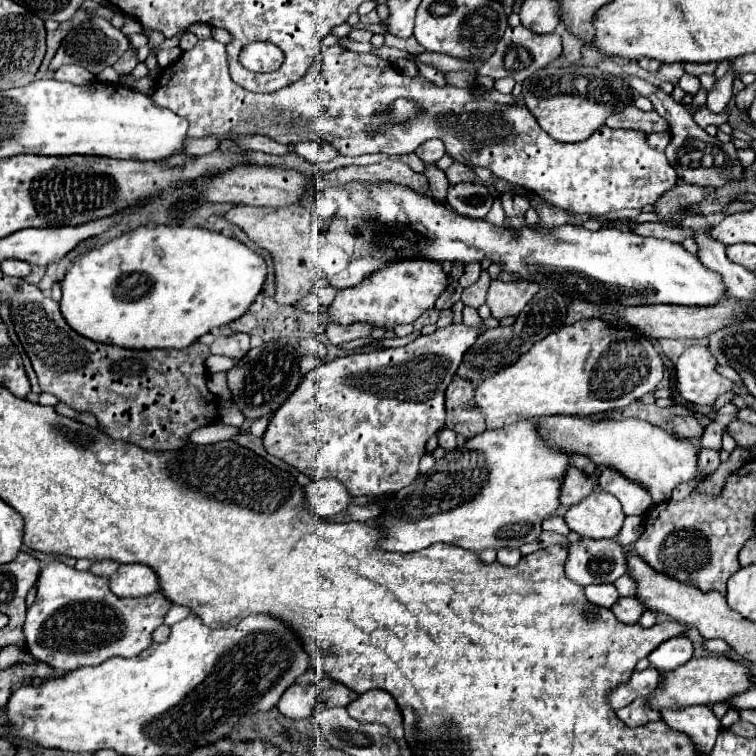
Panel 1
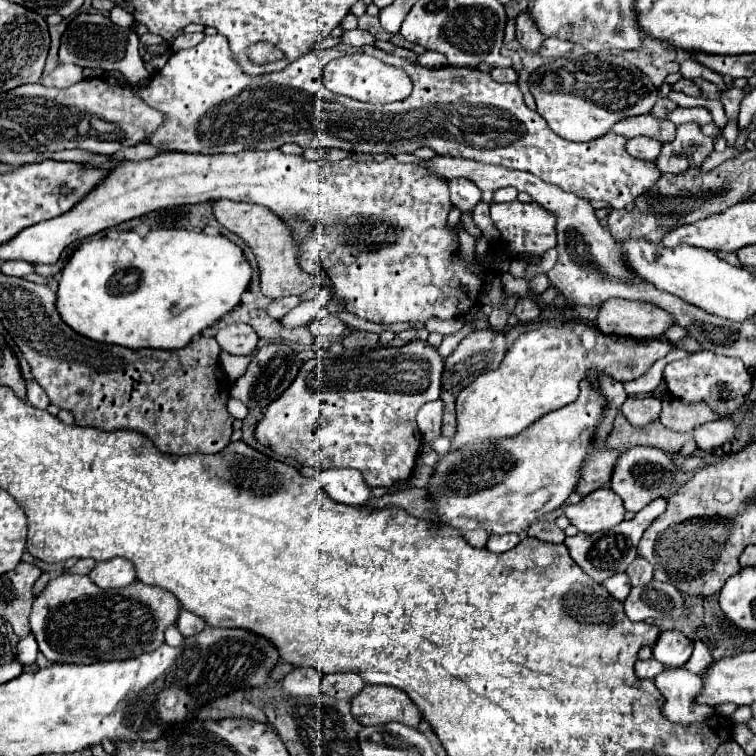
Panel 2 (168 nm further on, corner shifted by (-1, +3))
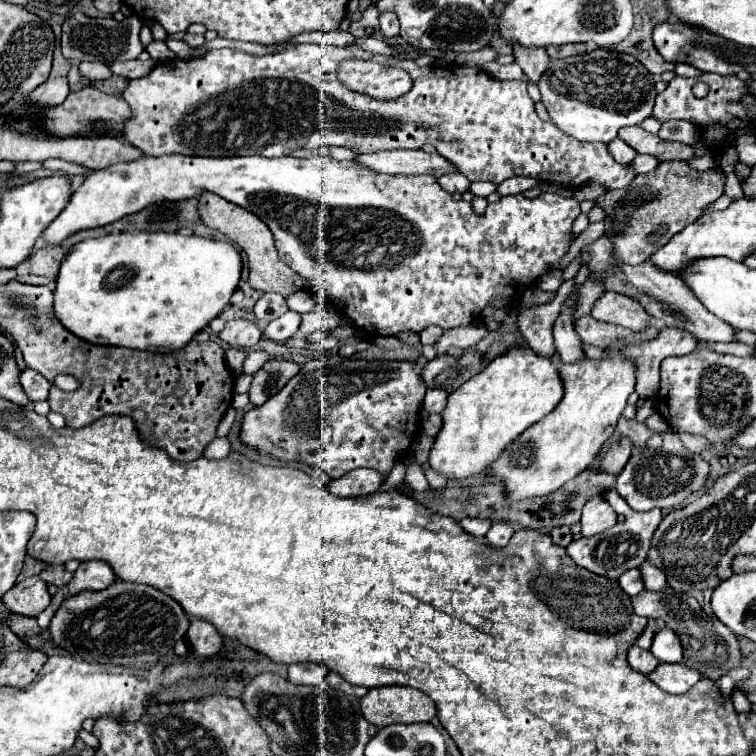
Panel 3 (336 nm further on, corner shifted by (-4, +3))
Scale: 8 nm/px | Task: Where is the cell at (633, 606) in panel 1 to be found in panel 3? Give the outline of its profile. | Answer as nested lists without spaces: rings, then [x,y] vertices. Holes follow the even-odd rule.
[[[664,588],[662,592],[642,590],[638,596],[632,598],[632,606],[634,606],[634,612],[638,616],[662,618],[666,622],[666,626],[672,628],[682,642],[682,648],[684,648],[682,662],[686,666],[698,670],[704,678],[716,680],[724,672],[740,666],[742,654],[740,654],[740,646],[738,646],[734,632],[730,632],[730,628],[726,628],[718,618],[706,616],[706,612],[700,608],[700,604],[694,596],[678,594],[672,588]]]

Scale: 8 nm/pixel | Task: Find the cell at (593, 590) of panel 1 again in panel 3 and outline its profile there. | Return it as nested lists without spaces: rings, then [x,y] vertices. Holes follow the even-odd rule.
[[[634,568],[634,570],[626,570],[620,580],[618,580],[620,588],[628,594],[628,596],[636,596],[638,592],[644,590],[644,584],[642,584],[642,578],[640,578],[640,570]]]

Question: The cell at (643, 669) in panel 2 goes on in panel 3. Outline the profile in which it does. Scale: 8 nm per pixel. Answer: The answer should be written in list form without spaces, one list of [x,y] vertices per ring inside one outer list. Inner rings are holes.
[[[634,646],[632,650],[628,650],[628,662],[630,666],[636,670],[636,672],[642,672],[642,674],[650,674],[654,670],[654,666],[658,666],[660,662],[652,656],[652,652],[648,650],[642,650],[638,646]]]

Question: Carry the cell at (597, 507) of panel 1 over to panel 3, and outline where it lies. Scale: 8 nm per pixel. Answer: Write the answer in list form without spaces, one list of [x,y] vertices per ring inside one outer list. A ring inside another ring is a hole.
[[[592,496],[582,510],[582,536],[600,534],[616,524],[616,512],[604,496]]]

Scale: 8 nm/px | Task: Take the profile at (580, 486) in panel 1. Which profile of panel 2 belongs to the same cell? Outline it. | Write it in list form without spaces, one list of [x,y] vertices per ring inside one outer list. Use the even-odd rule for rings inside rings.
[[[607,448],[605,450],[591,450],[587,464],[583,466],[577,492],[581,496],[587,496],[593,490],[605,486],[611,480],[611,474],[613,474],[619,454],[621,454],[619,450],[607,450]]]

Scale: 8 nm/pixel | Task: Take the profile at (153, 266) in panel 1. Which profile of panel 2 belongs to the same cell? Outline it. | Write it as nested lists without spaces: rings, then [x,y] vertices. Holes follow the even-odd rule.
[[[159,228],[159,230],[149,230],[145,236],[139,236],[135,230],[129,232],[121,232],[119,238],[111,240],[111,238],[99,238],[99,240],[87,240],[83,242],[73,256],[69,258],[67,266],[61,272],[61,280],[59,280],[59,288],[57,288],[57,312],[61,316],[61,320],[71,326],[75,332],[97,340],[97,342],[107,342],[107,344],[119,344],[125,348],[161,348],[161,350],[177,350],[183,348],[191,342],[193,336],[197,336],[201,330],[213,326],[221,316],[225,316],[227,312],[231,312],[239,300],[241,294],[247,290],[249,282],[251,282],[251,266],[243,256],[243,250],[233,244],[231,240],[227,240],[225,236],[207,236],[203,232],[189,232],[189,230],[179,230],[179,228]]]

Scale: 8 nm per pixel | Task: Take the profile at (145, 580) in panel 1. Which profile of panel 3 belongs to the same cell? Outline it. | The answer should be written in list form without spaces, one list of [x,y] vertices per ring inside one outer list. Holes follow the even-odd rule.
[[[88,560],[88,562],[80,562],[68,588],[70,594],[78,594],[82,590],[104,590],[114,582],[116,582],[116,574],[106,562]]]

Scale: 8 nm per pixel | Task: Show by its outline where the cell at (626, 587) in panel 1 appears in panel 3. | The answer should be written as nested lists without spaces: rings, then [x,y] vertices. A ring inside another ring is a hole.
[[[642,562],[640,564],[640,572],[642,572],[642,580],[644,580],[646,590],[660,590],[660,588],[666,586],[666,576],[654,564]]]

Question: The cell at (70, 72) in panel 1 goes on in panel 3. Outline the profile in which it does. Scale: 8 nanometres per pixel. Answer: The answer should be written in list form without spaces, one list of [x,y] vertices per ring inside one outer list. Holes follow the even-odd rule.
[[[58,76],[58,78],[48,78],[44,84],[40,84],[28,98],[40,106],[56,106],[66,100],[70,94],[70,84],[68,78]]]

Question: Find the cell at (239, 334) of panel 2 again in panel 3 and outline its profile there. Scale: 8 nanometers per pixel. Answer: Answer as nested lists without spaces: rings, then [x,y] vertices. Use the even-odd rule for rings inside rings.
[[[230,320],[220,332],[220,338],[232,348],[252,348],[262,338],[262,332],[254,322]]]

